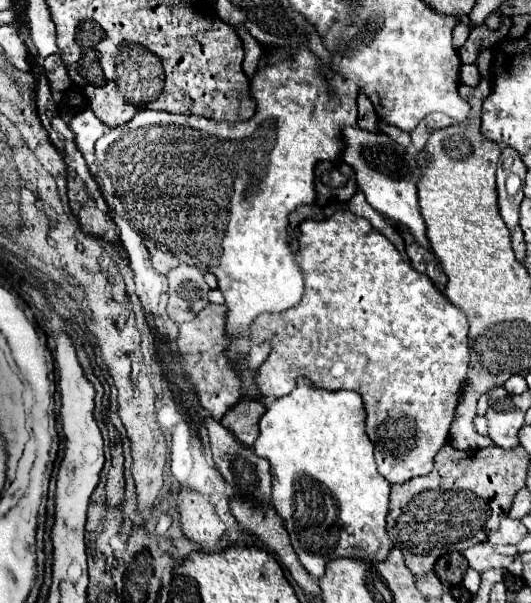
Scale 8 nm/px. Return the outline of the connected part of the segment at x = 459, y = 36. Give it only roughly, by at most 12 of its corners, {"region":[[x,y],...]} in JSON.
{"region":[[456,23],[452,31],[454,47],[460,49],[470,31],[468,23]]}

